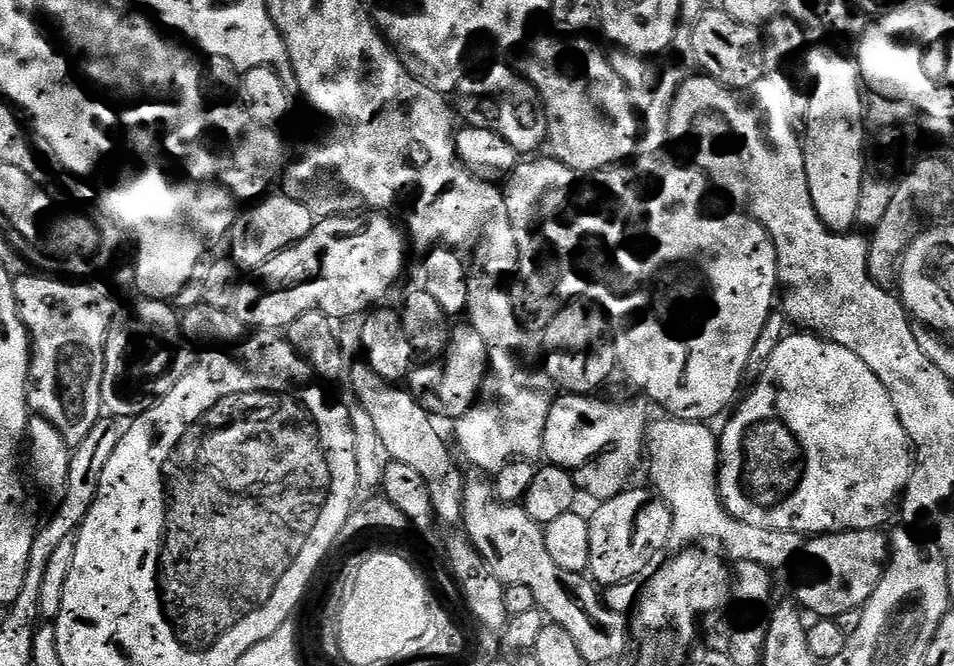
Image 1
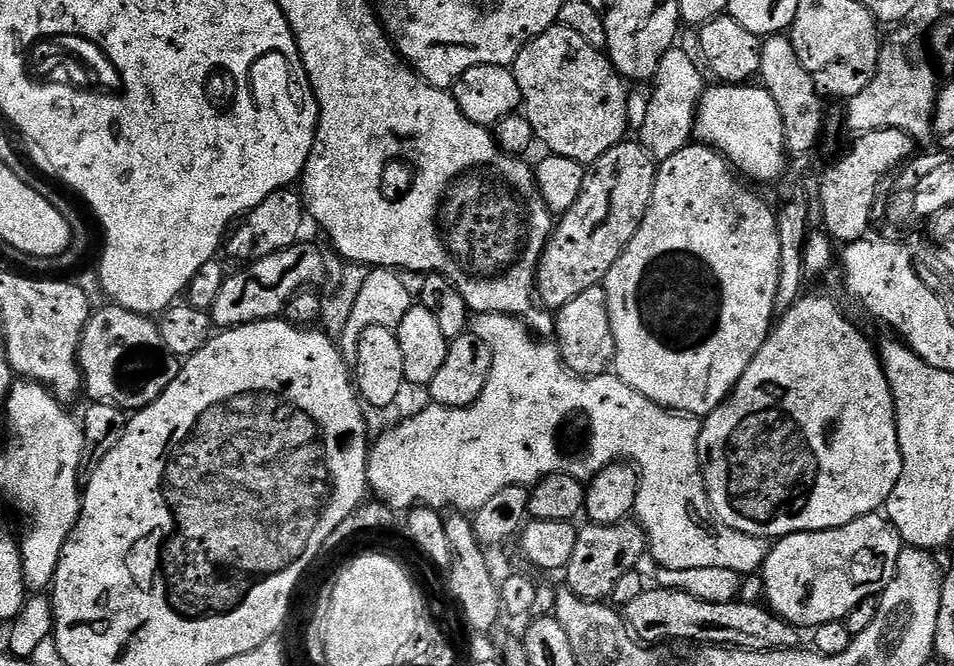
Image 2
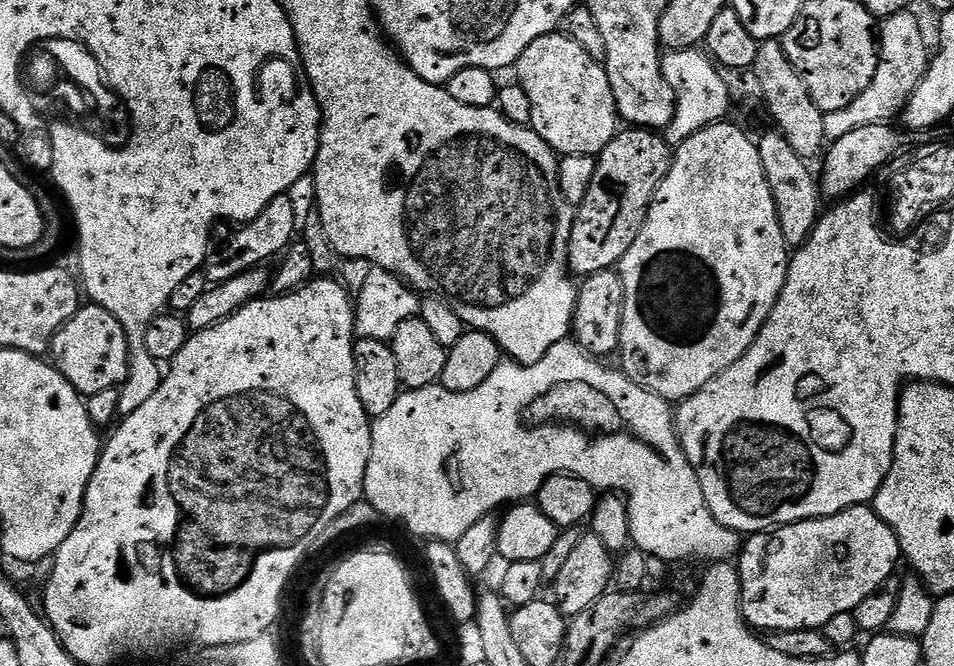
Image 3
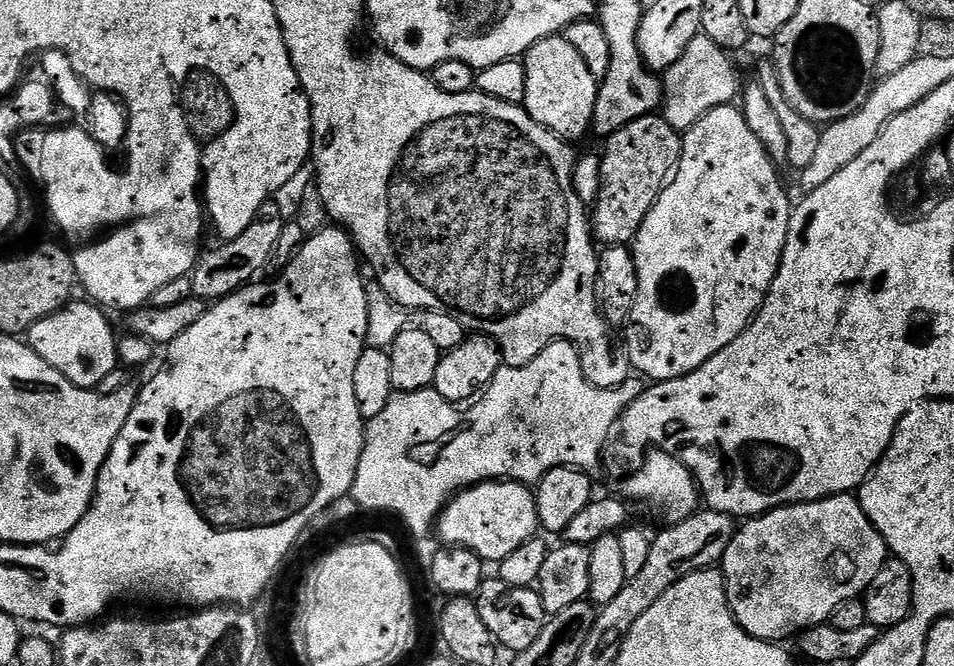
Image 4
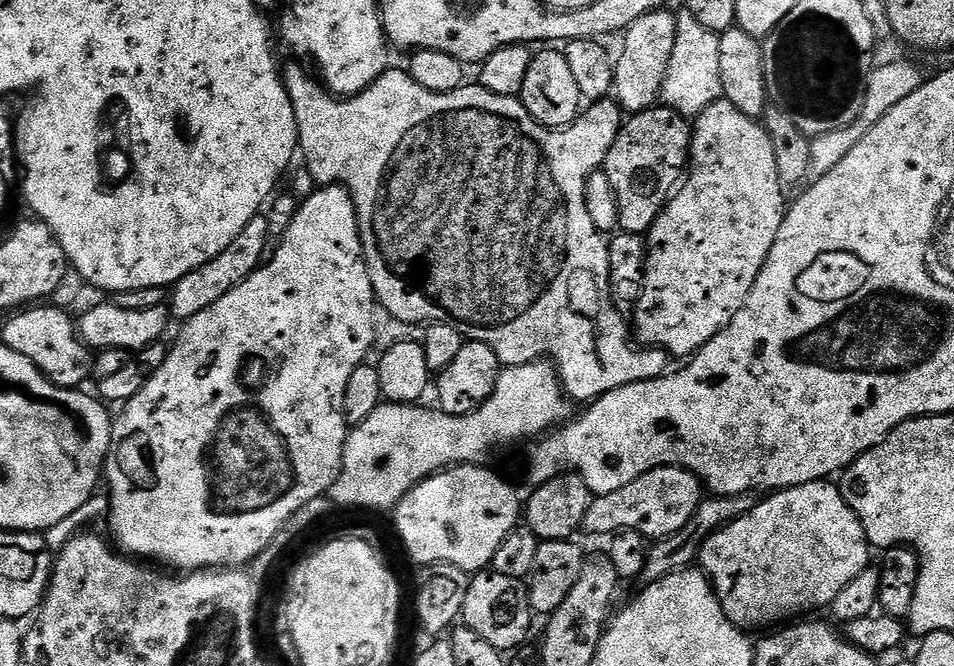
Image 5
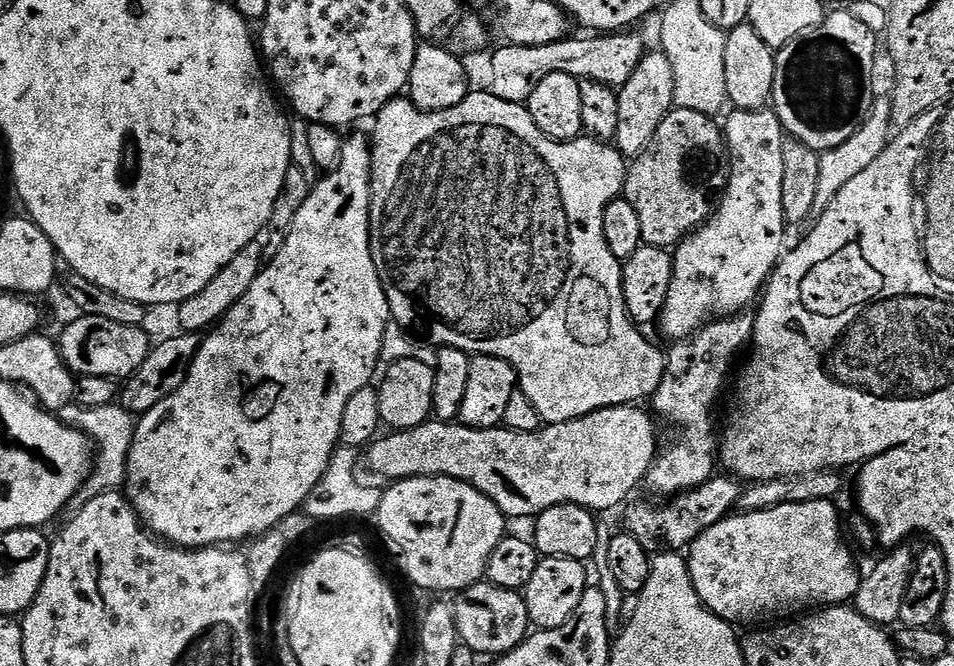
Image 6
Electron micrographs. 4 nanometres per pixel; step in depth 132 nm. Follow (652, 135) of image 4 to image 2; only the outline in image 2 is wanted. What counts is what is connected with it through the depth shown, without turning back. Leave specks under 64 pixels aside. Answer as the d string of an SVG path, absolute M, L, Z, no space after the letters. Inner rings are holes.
M628 143L615 144L613 148L606 150L606 154L602 154L602 158L587 165L582 182L582 194L578 194L578 202L574 202L574 206L570 206L570 210L563 212L555 221L536 271L535 295L545 309L559 310L562 306L566 306L566 302L570 302L570 298L578 298L582 290L590 290L603 282L614 262L618 262L618 258L640 229L642 218L646 218L658 164L641 144Z

